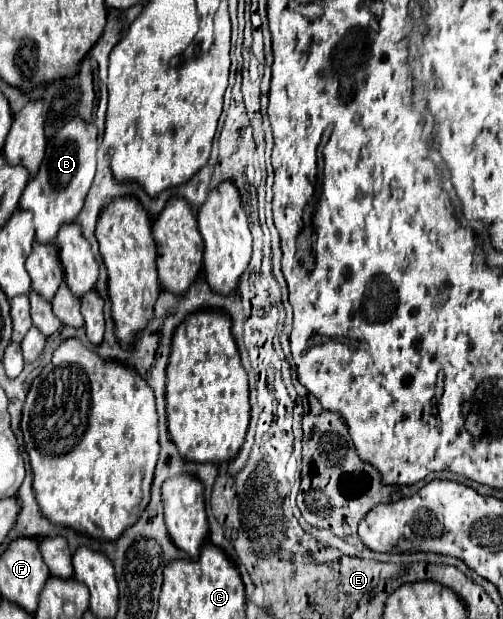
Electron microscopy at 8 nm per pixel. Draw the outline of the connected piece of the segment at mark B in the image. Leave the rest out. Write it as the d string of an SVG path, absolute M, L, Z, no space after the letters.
M80 116L70 118L62 128L56 130L46 146L46 154L38 174L28 182L20 208L34 214L36 240L40 244L54 242L56 232L62 224L74 222L84 206L84 198L92 186L96 172L96 150L98 150L98 130L94 122L86 122Z

